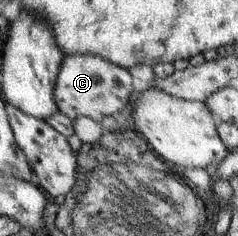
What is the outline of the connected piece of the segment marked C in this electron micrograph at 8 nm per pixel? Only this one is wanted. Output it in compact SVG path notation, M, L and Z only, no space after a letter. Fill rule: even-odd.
M93 54L64 55L53 86L55 107L70 120L86 117L100 123L104 116L117 116L129 102L132 94L128 70Z

